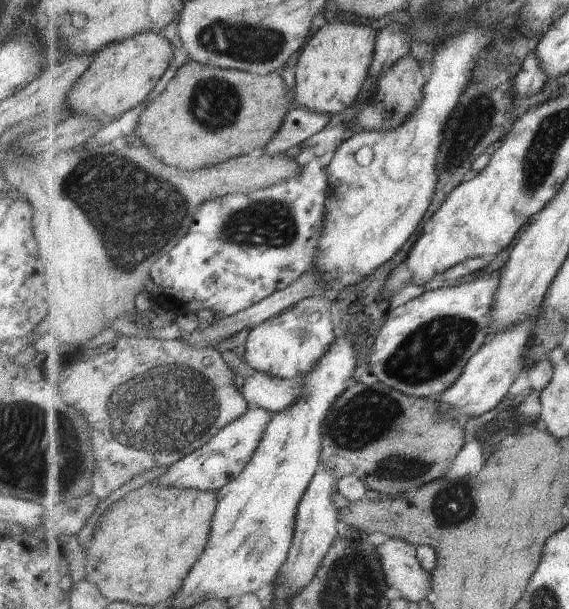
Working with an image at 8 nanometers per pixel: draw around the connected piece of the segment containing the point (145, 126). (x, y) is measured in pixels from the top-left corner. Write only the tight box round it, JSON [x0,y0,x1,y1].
[134,59,295,171]

